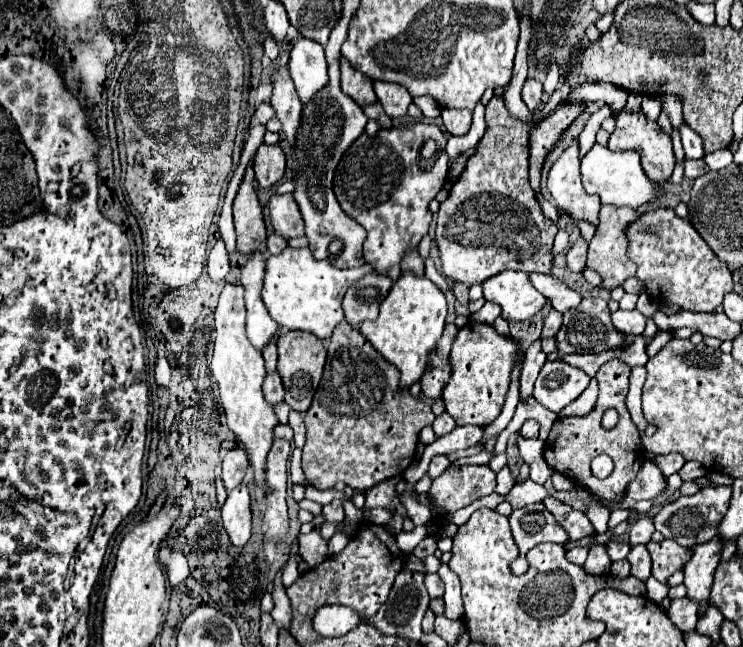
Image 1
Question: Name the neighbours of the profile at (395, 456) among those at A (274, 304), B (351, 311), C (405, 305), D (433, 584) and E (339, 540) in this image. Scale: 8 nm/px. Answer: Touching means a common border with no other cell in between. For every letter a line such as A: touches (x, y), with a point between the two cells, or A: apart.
A: touches (333, 329)
B: touches (351, 324)
C: touches (384, 358)
D: apart
E: apart

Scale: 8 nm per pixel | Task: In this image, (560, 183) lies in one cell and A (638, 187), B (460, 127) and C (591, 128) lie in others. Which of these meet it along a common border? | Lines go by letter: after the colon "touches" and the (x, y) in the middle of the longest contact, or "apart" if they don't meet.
A: touches (583, 184)
B: apart
C: touches (578, 148)

